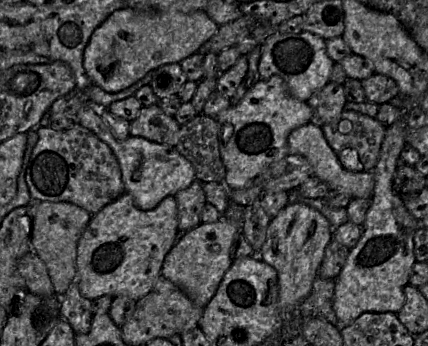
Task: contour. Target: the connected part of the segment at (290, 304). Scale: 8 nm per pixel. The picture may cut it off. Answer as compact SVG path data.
M300 202L288 203L270 220L265 243L255 254L277 272L279 305L284 319L296 313L301 302L310 294L325 249L332 240L332 231L329 221L318 210Z

